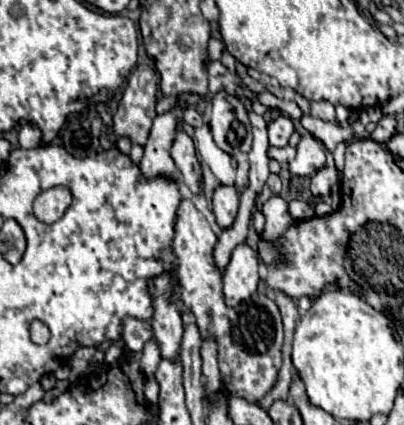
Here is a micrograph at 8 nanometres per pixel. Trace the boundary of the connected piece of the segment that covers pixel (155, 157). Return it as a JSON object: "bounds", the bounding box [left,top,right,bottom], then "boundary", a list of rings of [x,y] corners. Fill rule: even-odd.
{"bounds":[139,105,183,179],"boundary":[[[177,105],[173,111],[159,115],[153,119],[153,127],[149,131],[149,139],[145,143],[145,155],[139,163],[141,173],[145,177],[155,177],[155,175],[167,175],[173,179],[179,179],[177,167],[173,165],[171,159],[171,143],[175,137],[175,129],[181,125],[179,119],[183,117],[183,105]]]}

